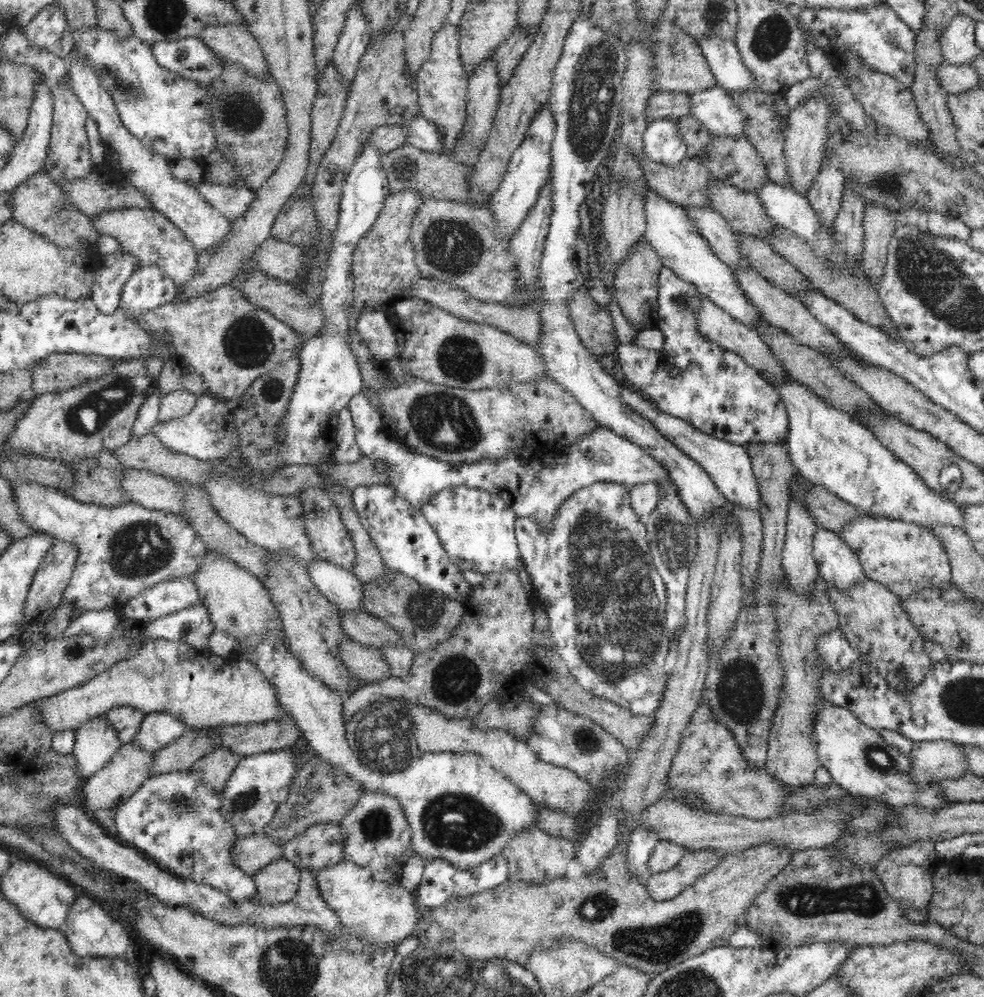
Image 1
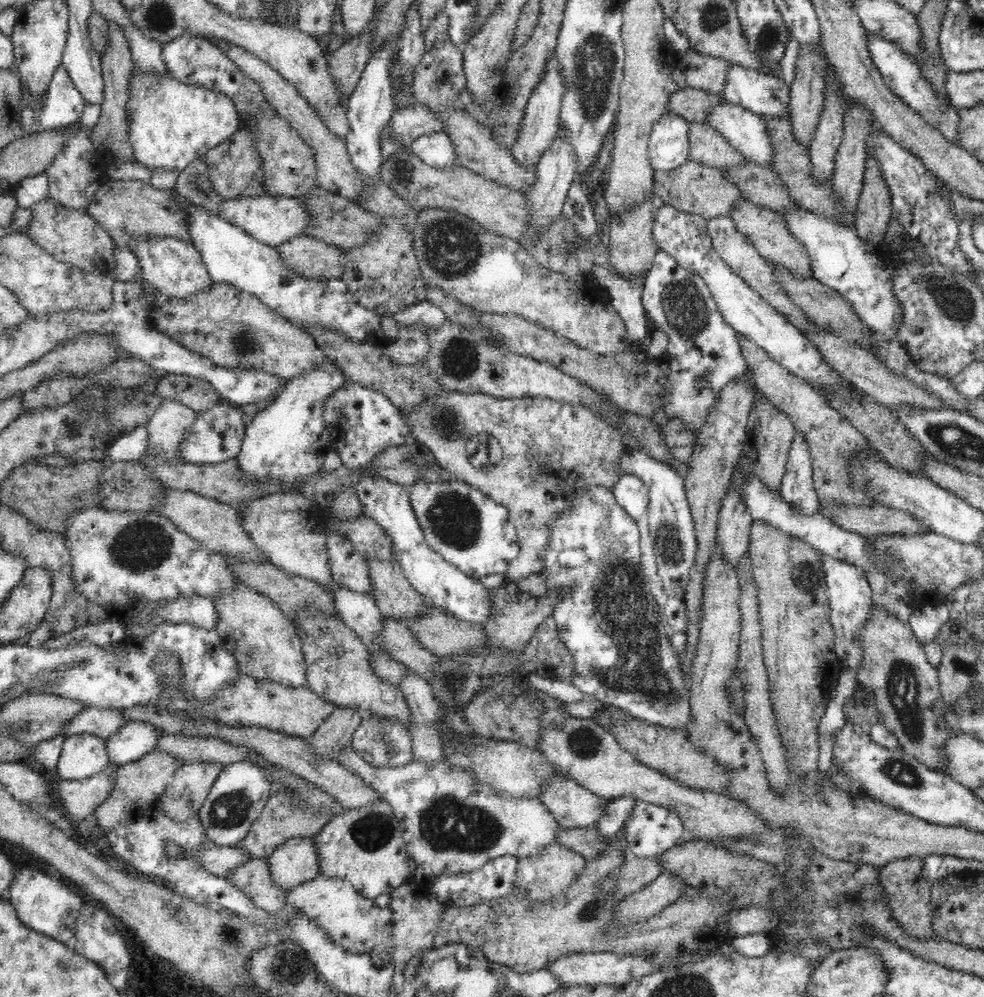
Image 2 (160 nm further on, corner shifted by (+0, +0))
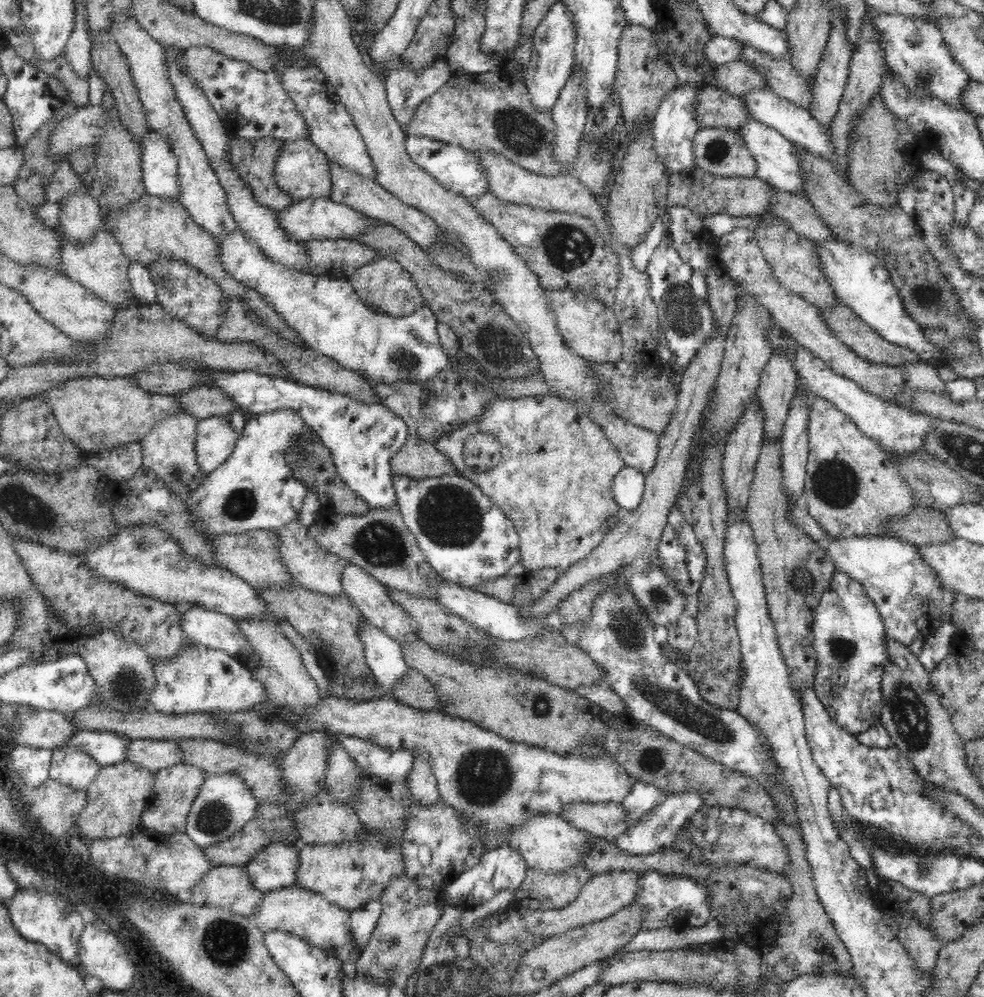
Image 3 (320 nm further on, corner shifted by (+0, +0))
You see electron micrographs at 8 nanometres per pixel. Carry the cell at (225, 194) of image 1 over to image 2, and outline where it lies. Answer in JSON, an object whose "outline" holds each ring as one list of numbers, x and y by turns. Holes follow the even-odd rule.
{"outline":[[268,194,266,196,250,196,250,198,234,198,234,200,222,198,218,216,230,224,244,229,258,242,273,247,294,238,294,236,306,235,306,228,310,224,310,215,308,215,302,199,284,196,273,197]]}

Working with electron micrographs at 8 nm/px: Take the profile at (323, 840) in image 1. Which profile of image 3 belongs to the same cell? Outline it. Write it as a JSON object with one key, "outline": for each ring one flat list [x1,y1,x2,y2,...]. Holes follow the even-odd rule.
{"outline":[[270,843,260,849,243,868,253,885,264,893,295,886,299,848,296,844]]}

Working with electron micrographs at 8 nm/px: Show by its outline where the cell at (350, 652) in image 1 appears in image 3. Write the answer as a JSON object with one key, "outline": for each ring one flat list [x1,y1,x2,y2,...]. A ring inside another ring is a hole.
{"outline":[[408,668,404,680,398,682,391,695,401,703,411,705,415,709,429,711,440,708,438,693,432,681,428,680,416,669]]}

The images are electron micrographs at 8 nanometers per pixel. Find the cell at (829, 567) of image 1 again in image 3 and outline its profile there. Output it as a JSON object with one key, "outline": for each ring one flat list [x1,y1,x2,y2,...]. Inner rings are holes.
{"outline":[[836,571,829,592,822,593,814,613,811,650,815,655,813,689,826,712,846,732,857,735,880,724,881,680,886,662,884,623,864,587,845,572]]}

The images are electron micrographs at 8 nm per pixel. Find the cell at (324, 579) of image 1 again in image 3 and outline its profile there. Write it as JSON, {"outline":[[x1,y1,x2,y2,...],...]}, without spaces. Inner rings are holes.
{"outline":[[362,616,360,639,364,643,367,665,372,669,379,690,391,694,394,686,404,680,409,666,402,655,402,646]]}

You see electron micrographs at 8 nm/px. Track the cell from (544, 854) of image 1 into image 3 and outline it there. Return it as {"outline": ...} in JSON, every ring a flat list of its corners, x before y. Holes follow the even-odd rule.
{"outline":[[584,864,556,874,527,868,524,882,515,890,515,900,531,910,559,910,574,902,592,876]]}

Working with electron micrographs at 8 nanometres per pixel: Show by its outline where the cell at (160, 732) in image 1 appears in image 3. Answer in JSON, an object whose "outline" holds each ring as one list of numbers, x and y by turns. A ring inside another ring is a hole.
{"outline":[[80,730,65,740,59,748,77,748,87,752,102,767,126,761,126,751,132,738,118,736,113,732]]}

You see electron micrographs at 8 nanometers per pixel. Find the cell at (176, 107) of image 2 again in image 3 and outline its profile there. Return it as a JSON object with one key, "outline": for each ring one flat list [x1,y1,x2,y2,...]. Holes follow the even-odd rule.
{"outline":[[149,129,141,149,145,192,158,198,179,198,178,161,167,138]]}

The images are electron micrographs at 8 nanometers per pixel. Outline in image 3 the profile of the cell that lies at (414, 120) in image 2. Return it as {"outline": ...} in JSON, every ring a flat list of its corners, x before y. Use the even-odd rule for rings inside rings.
{"outline":[[501,72,462,73,459,78,450,78,440,90,418,104,414,118,406,126,406,134,407,136,430,137,460,146,473,153,480,152,480,150,495,152,534,174,542,176,568,175,568,171,562,171,560,163,554,157,555,134,552,110,538,111,532,105,532,99,528,92,525,84,516,82,512,77,506,77]]}

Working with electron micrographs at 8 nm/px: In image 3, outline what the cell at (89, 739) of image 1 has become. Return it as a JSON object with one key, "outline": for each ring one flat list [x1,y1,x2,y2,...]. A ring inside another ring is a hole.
{"outline":[[57,747,53,749,49,779,70,787,72,791,87,791,101,768,87,752]]}

